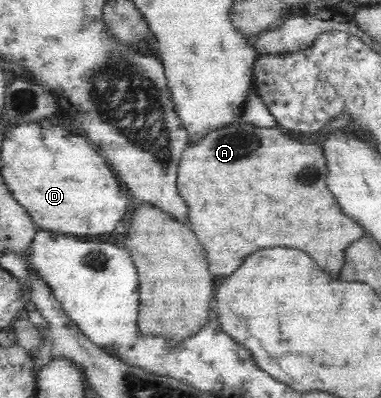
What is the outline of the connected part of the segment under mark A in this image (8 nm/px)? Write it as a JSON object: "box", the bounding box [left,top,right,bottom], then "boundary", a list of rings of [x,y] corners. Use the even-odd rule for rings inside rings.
{"box":[177,118,365,278],"boundary":[[[243,118],[234,120],[228,125],[222,126],[206,132],[197,142],[189,142],[183,151],[181,156],[181,162],[179,162],[178,174],[177,174],[177,191],[179,196],[185,200],[187,204],[187,222],[191,230],[197,234],[199,242],[203,245],[206,252],[206,261],[208,264],[209,272],[213,276],[229,276],[233,274],[237,267],[243,262],[243,259],[247,254],[255,252],[257,248],[269,248],[269,246],[289,246],[289,248],[299,248],[303,252],[307,252],[317,266],[321,266],[323,270],[327,270],[331,274],[331,278],[337,278],[340,274],[342,264],[344,263],[344,250],[352,242],[355,242],[358,238],[361,238],[365,234],[364,228],[357,222],[354,222],[349,216],[345,216],[341,212],[341,208],[337,206],[337,202],[333,202],[333,196],[329,194],[327,190],[327,184],[325,184],[325,174],[327,174],[327,166],[325,156],[323,155],[323,149],[319,144],[306,144],[287,136],[280,127],[276,128],[259,128],[259,126],[253,126],[249,124],[249,121],[245,122]],[[301,220],[307,220],[307,226],[301,226]]]}

